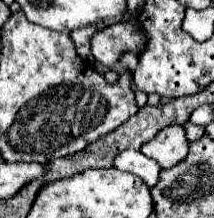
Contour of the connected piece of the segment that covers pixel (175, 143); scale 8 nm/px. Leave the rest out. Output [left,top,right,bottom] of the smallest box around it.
[141,125,189,169]

